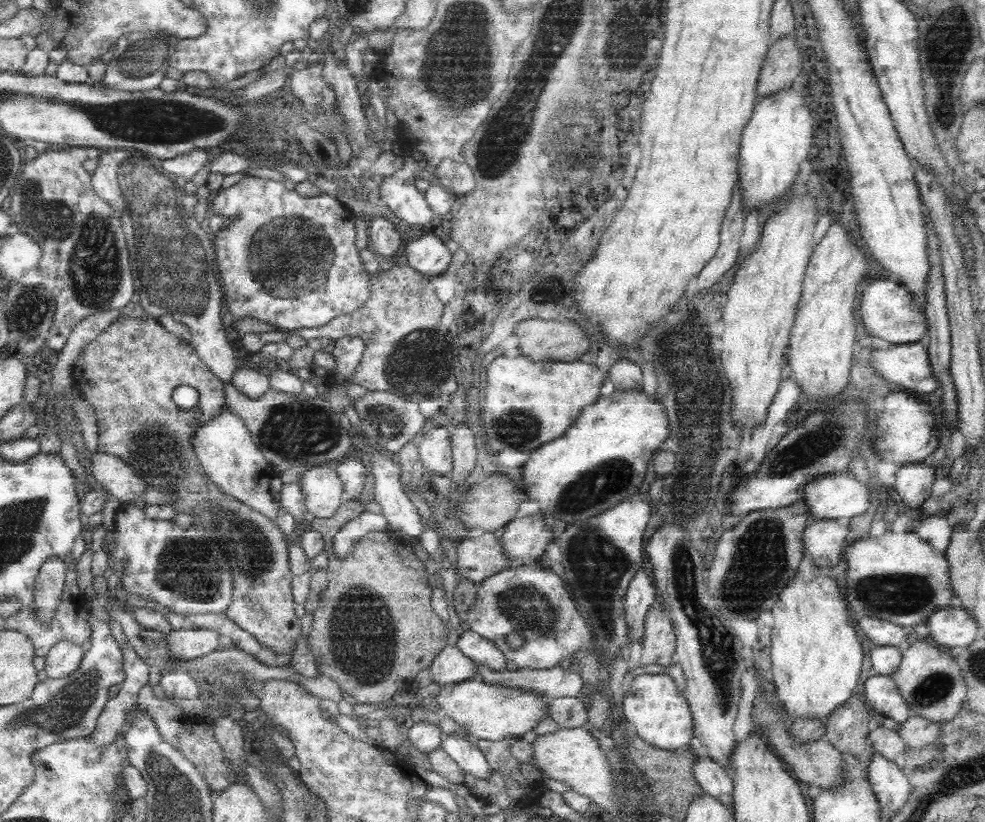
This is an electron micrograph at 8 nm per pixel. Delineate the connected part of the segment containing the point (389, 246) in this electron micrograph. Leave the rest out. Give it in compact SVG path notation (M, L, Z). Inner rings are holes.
M385 210L380 216L376 216L376 220L371 224L371 246L378 257L390 258L396 254L404 240L398 232L398 226L394 223L392 215Z

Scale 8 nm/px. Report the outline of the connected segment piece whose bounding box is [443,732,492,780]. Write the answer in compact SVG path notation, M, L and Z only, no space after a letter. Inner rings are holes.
M453 734L443 742L443 750L467 773L478 780L490 779L492 768L470 735Z

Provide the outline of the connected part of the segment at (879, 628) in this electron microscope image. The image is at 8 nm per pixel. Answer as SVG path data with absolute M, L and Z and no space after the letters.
M860 616L856 627L861 638L868 639L874 646L898 647L909 635L909 629L873 616Z

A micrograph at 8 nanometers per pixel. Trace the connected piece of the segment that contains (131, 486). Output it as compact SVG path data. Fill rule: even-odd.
M95 452L92 457L91 471L98 485L117 498L123 506L140 500L150 487L133 466L128 466L123 458L112 454Z

